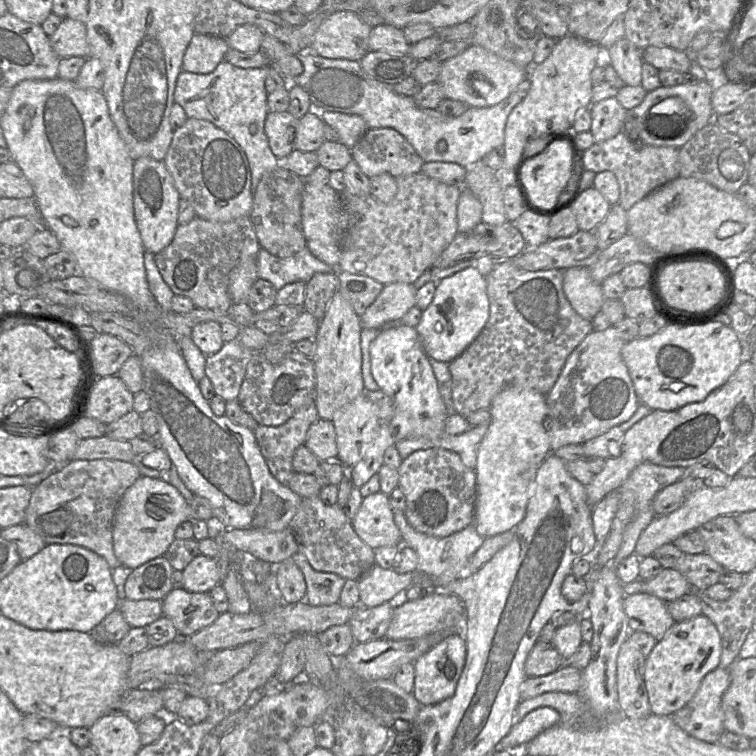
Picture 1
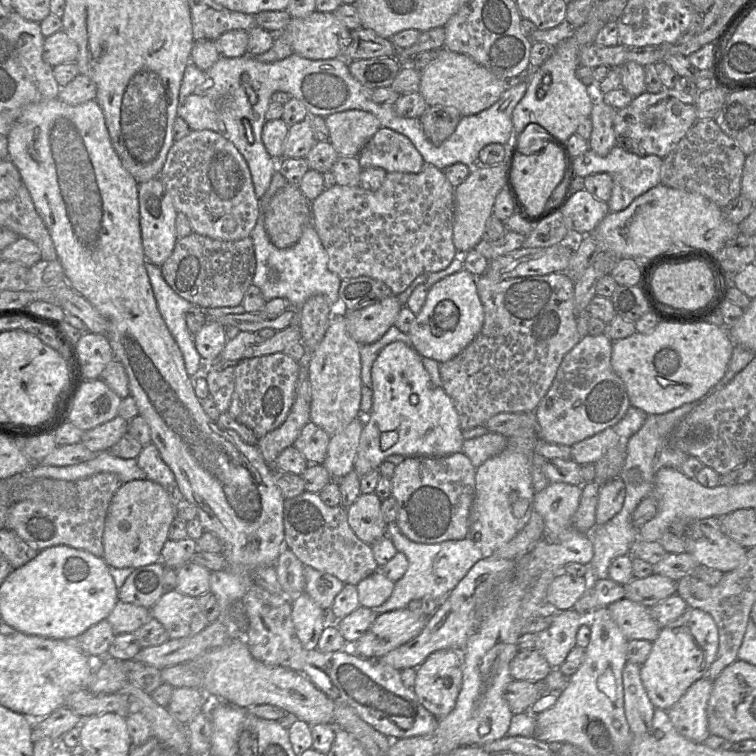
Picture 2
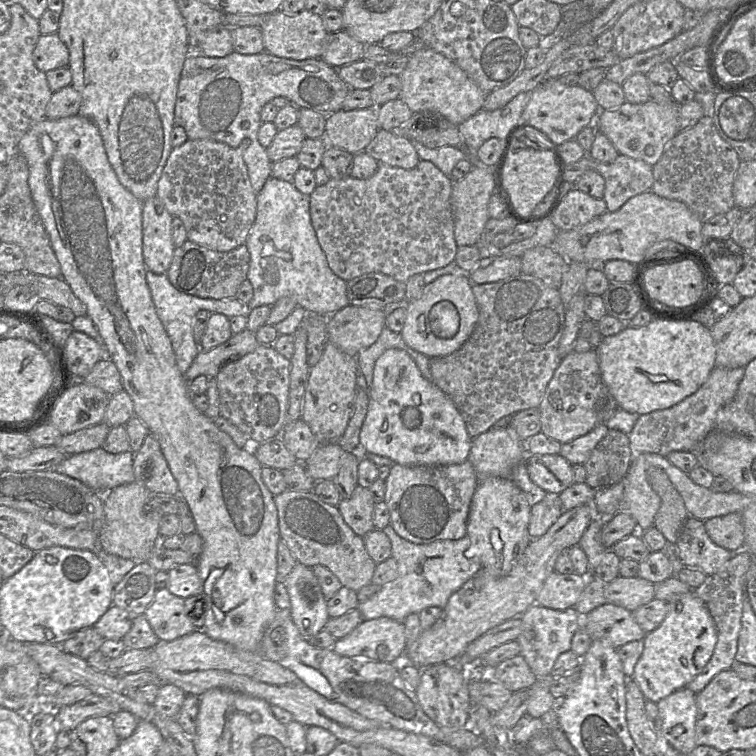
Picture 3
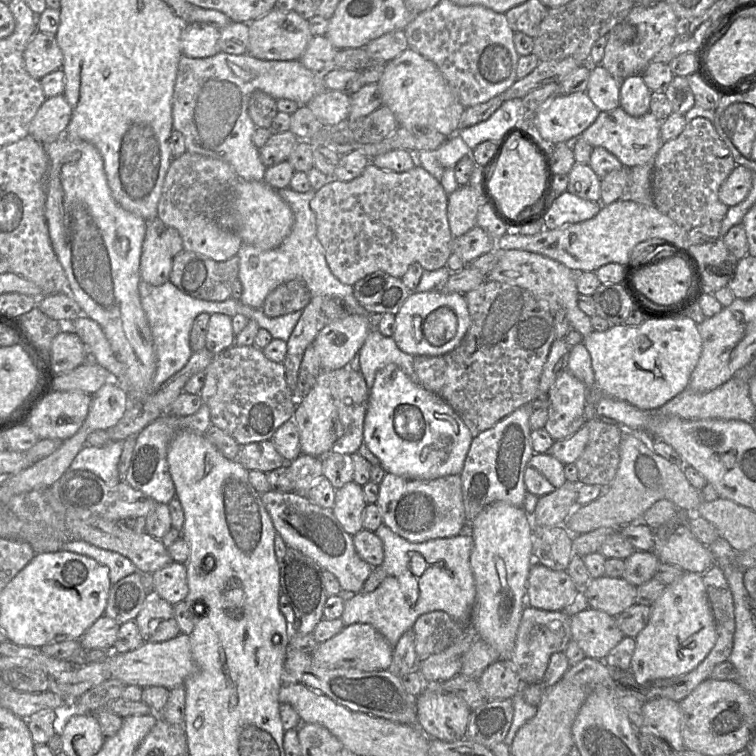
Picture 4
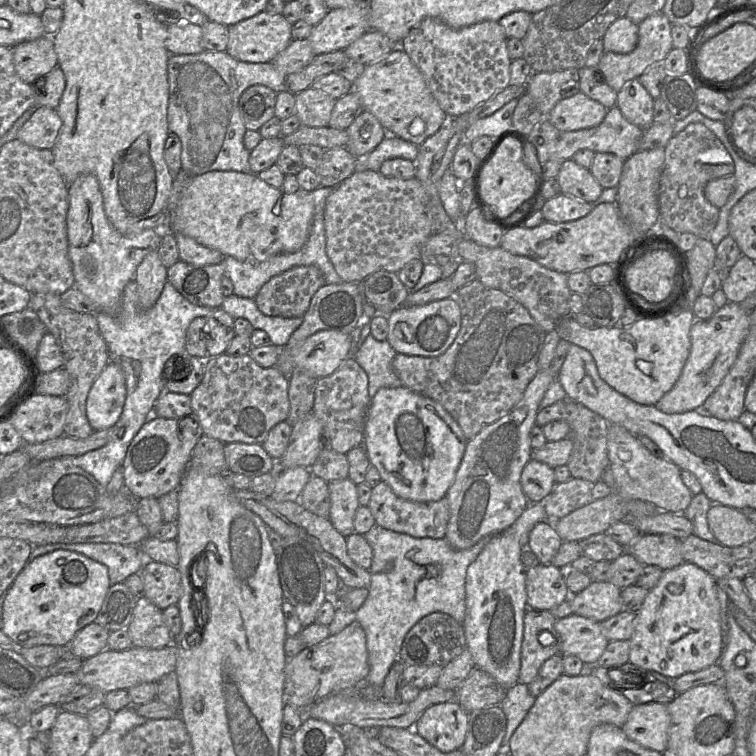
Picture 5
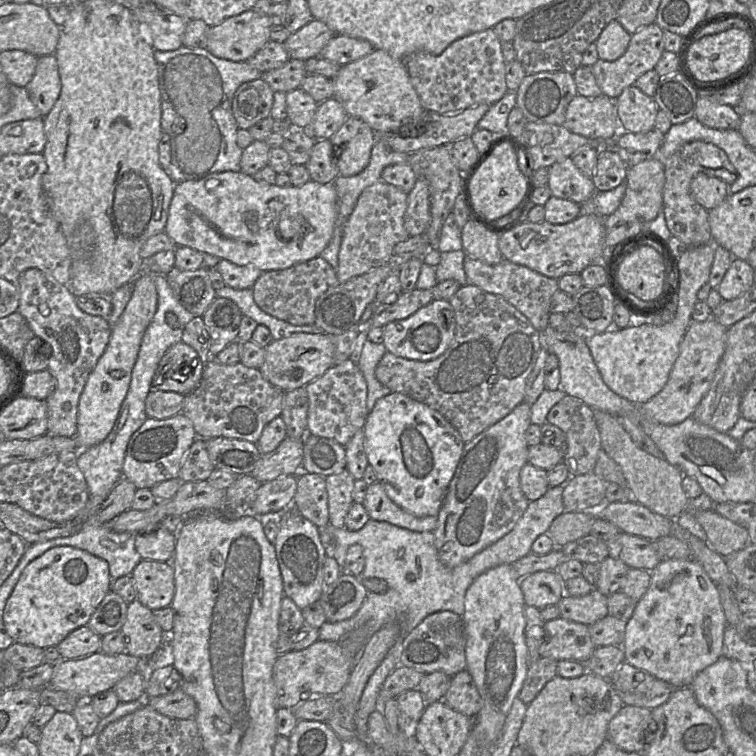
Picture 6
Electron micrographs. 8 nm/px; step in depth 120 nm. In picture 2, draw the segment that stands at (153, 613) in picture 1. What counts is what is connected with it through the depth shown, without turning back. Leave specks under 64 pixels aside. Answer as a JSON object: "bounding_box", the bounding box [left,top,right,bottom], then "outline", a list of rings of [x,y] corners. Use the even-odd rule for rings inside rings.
{"bounding_box":[107,601,152,635],"outline":[[[119,601],[107,617],[114,635],[133,633],[152,619],[150,609]]]}

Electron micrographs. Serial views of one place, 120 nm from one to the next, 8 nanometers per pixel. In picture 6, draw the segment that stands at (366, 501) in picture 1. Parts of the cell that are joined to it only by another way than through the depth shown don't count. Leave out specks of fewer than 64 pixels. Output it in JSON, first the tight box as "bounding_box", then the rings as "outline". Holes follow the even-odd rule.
{"bounding_box":[325,469,355,527],"outline":[[[344,469],[340,473],[325,477],[328,493],[329,524],[332,527],[345,527],[346,515],[354,503],[353,489],[355,479]]]}

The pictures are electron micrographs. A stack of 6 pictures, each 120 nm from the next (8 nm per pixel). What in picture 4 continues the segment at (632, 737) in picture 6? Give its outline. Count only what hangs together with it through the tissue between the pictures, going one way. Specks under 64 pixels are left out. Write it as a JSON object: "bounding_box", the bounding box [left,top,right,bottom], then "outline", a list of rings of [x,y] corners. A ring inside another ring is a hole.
{"bounding_box":[641,698,685,752],"outline":[[[655,698],[644,702],[641,732],[663,739],[676,752],[685,750],[681,734],[679,703],[668,698]]]}

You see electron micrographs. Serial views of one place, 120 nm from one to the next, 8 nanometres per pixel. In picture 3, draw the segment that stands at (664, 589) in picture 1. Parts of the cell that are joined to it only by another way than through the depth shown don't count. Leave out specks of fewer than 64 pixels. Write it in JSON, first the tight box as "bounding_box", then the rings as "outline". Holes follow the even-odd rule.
{"bounding_box":[605,576,655,611],"outline":[[[618,576],[605,586],[606,603],[634,611],[655,598],[654,584],[646,579]]]}

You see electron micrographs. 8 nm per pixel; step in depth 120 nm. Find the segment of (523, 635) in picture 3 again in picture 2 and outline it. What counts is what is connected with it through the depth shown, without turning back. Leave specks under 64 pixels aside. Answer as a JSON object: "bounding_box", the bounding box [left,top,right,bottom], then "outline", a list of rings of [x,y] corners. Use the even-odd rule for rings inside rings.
{"bounding_box":[533,608,584,669],"outline":[[[573,608],[557,612],[550,626],[537,633],[533,649],[538,650],[553,669],[559,668],[576,646],[576,634],[584,620]]]}

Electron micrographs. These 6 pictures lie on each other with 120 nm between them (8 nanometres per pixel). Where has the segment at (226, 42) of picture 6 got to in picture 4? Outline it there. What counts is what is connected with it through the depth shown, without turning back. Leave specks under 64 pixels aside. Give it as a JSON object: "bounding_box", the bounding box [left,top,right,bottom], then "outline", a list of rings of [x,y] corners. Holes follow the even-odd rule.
{"bounding_box":[247,8,313,60],"outline":[[[273,8],[265,16],[249,24],[247,54],[262,60],[299,60],[313,37],[308,20],[295,11],[284,12]]]}

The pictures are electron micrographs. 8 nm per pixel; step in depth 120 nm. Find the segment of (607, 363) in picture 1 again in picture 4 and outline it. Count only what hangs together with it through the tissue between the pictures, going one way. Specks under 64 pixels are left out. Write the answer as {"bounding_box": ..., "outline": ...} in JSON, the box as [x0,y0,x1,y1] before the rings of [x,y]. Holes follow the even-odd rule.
{"bounding_box":[543,369,588,441],"outline":[[[567,369],[557,377],[547,393],[548,420],[543,427],[554,441],[570,437],[586,423],[588,394],[586,385]]]}

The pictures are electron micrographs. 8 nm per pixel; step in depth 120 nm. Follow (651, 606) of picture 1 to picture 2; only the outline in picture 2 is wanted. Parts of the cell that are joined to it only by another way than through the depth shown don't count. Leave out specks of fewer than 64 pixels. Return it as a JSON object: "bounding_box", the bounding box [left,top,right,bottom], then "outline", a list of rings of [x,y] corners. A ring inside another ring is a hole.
{"bounding_box":[607,597,661,642],"outline":[[[625,597],[609,604],[607,609],[628,641],[648,640],[653,642],[661,630],[651,618],[648,607]]]}

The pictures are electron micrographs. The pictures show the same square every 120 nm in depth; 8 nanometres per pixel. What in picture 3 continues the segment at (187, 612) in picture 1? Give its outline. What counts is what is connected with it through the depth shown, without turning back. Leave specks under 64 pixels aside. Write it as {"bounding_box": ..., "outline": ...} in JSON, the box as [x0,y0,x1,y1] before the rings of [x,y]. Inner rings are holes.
{"bounding_box":[144,589,196,641],"outline":[[[168,589],[156,591],[144,616],[161,641],[173,641],[196,630],[185,613],[184,600]]]}

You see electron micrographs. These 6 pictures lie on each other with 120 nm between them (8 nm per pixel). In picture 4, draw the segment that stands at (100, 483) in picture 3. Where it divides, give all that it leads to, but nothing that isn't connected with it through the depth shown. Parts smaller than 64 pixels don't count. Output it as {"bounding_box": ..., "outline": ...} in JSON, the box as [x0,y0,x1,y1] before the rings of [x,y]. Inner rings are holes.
{"bounding_box":[69,441,124,486],"outline":[[[111,441],[103,447],[86,445],[74,458],[69,469],[87,470],[102,479],[108,486],[121,482],[118,462],[124,441]]]}

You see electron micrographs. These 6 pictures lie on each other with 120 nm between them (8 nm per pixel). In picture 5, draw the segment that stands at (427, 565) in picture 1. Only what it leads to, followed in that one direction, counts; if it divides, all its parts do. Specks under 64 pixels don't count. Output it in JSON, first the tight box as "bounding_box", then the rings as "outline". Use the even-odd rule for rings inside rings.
{"bounding_box":[328,525,491,688],"outline":[[[378,525],[365,533],[364,537],[373,550],[368,597],[356,611],[337,606],[328,628],[330,635],[334,635],[354,621],[360,623],[366,634],[368,650],[369,673],[366,681],[379,688],[383,686],[391,666],[398,659],[406,634],[419,620],[431,613],[441,612],[463,625],[466,615],[466,572],[491,536],[481,538],[475,545],[464,550],[452,548],[444,538],[414,538]],[[388,562],[394,563],[394,568],[390,571],[386,569]],[[429,564],[440,567],[437,576],[431,577],[426,572],[425,566]]]}

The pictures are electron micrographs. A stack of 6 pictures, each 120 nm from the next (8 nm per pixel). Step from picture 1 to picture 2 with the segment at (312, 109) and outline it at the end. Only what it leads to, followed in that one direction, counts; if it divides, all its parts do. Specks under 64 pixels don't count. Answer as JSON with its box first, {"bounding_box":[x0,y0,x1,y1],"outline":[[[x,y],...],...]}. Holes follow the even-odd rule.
{"bounding_box":[325,109,381,157],"outline":[[[356,109],[328,115],[325,121],[329,130],[329,142],[339,156],[358,157],[381,127],[373,114]]]}

